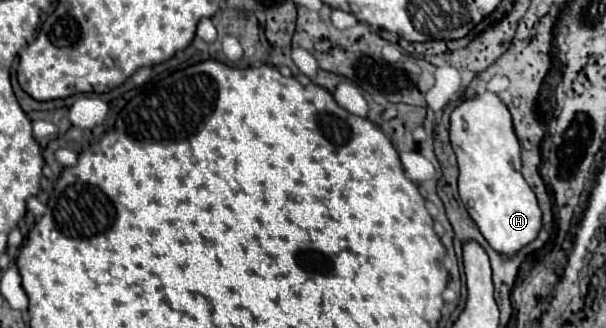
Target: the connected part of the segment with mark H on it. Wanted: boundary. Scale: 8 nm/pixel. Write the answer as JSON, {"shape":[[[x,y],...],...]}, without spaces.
{"shape":[[[493,91],[477,93],[475,97],[463,101],[451,113],[451,145],[459,163],[459,195],[465,203],[471,219],[477,223],[479,231],[485,235],[495,251],[513,255],[519,247],[525,247],[535,239],[541,229],[541,209],[537,205],[535,193],[521,175],[521,147],[513,129],[513,117],[507,105]]]}

